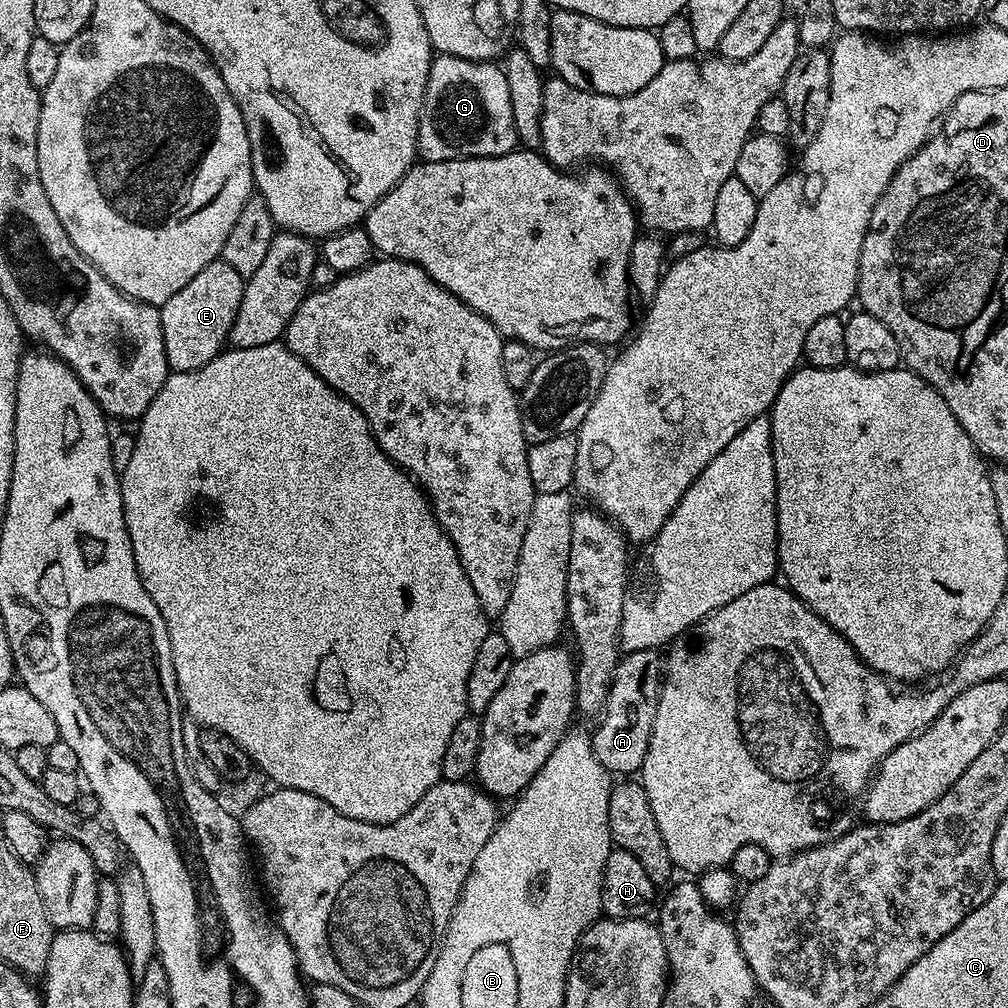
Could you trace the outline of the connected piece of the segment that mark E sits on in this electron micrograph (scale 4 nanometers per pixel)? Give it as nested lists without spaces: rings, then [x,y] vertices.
[[[218,258],[198,270],[174,298],[159,305],[162,342],[166,342],[166,362],[172,372],[198,370],[225,351],[238,306],[242,306],[244,281],[245,277],[240,276],[234,266]]]

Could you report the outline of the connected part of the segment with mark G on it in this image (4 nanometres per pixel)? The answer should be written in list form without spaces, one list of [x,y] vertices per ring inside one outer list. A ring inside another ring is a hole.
[[[437,55],[430,66],[430,74],[426,82],[426,94],[424,95],[424,108],[420,112],[420,125],[418,126],[418,142],[416,151],[421,161],[446,162],[447,160],[463,160],[475,156],[501,156],[513,151],[517,147],[516,127],[514,126],[514,110],[510,110],[510,86],[506,86],[506,74],[499,63],[487,60],[467,60],[457,56]]]

